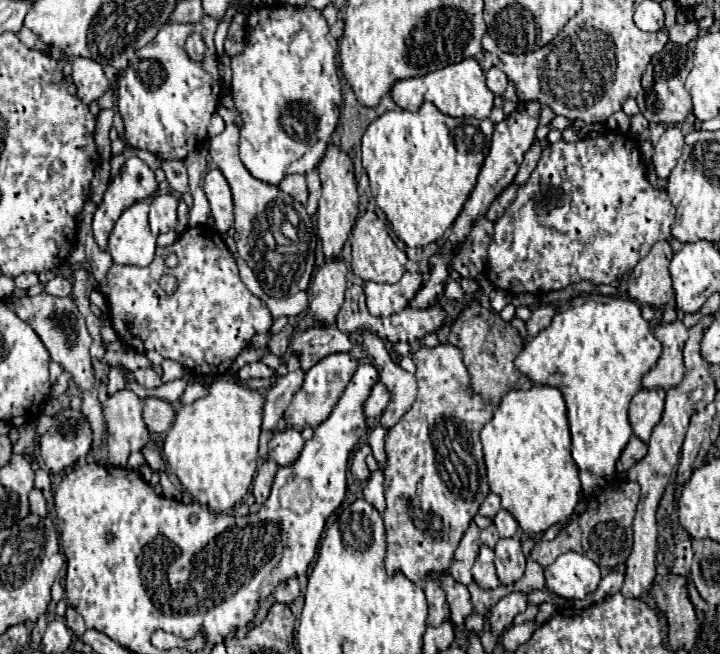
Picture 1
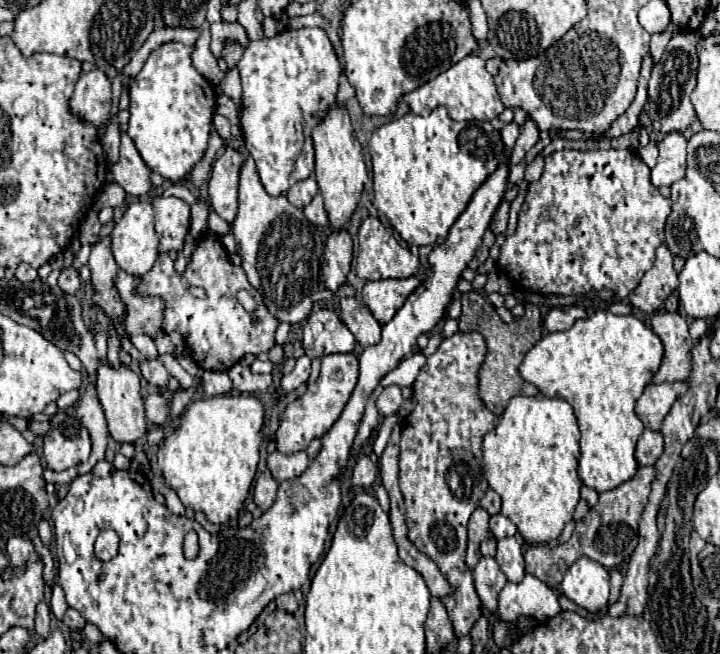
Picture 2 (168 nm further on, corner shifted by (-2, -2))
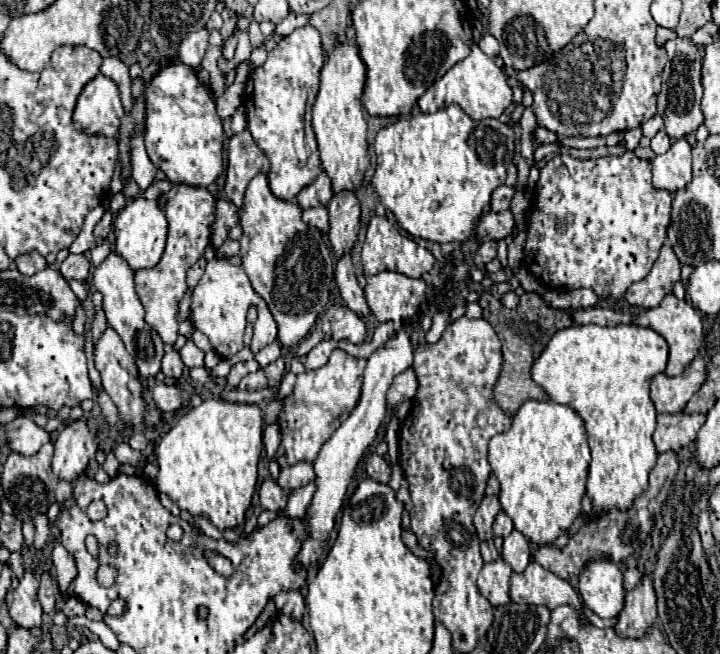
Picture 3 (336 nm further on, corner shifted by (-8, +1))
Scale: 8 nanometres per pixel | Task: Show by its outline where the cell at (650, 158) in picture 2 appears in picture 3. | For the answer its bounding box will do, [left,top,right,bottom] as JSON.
[652,131,672,153]

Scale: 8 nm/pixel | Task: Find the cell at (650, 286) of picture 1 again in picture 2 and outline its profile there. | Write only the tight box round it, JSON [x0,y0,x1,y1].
[628,244,678,314]

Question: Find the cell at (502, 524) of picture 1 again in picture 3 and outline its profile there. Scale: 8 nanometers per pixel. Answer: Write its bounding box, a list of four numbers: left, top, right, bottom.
[494,511,514,537]

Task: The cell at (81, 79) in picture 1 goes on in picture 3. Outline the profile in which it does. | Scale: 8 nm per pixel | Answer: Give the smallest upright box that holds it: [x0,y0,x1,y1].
[74,73,124,137]

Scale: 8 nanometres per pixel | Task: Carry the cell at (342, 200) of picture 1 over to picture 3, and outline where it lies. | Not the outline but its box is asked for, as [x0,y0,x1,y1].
[312,43,370,193]

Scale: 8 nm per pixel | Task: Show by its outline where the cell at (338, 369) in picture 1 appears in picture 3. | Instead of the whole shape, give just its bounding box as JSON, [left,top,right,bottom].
[276,349,366,467]

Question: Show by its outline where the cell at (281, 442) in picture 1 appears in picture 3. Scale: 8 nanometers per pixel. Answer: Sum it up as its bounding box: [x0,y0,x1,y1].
[278,461,316,491]

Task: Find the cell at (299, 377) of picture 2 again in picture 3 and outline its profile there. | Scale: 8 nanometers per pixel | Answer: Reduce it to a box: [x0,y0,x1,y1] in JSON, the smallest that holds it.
[304,339,336,369]

